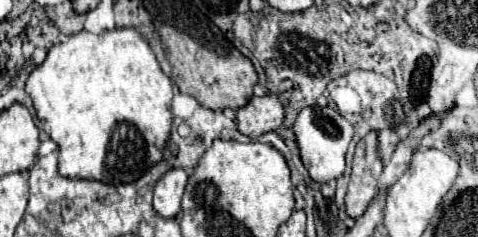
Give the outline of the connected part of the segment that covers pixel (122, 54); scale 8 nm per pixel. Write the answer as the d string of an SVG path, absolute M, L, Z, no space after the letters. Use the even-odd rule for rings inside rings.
M121 27L97 35L89 31L71 33L65 41L55 43L45 61L31 71L25 91L43 123L43 131L59 145L61 175L71 179L129 183L161 161L161 149L171 131L169 101L173 97L173 85L161 71L149 43L133 27Z

